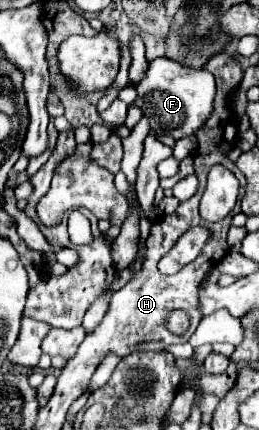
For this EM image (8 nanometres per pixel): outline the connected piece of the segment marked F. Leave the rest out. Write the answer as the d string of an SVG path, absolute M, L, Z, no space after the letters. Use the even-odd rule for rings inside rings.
M159 57L149 63L147 77L137 85L139 99L137 105L149 115L151 129L155 133L165 133L173 139L183 139L193 135L213 113L215 101L215 79L205 69L191 69L173 59ZM193 89L193 91L191 91Z

